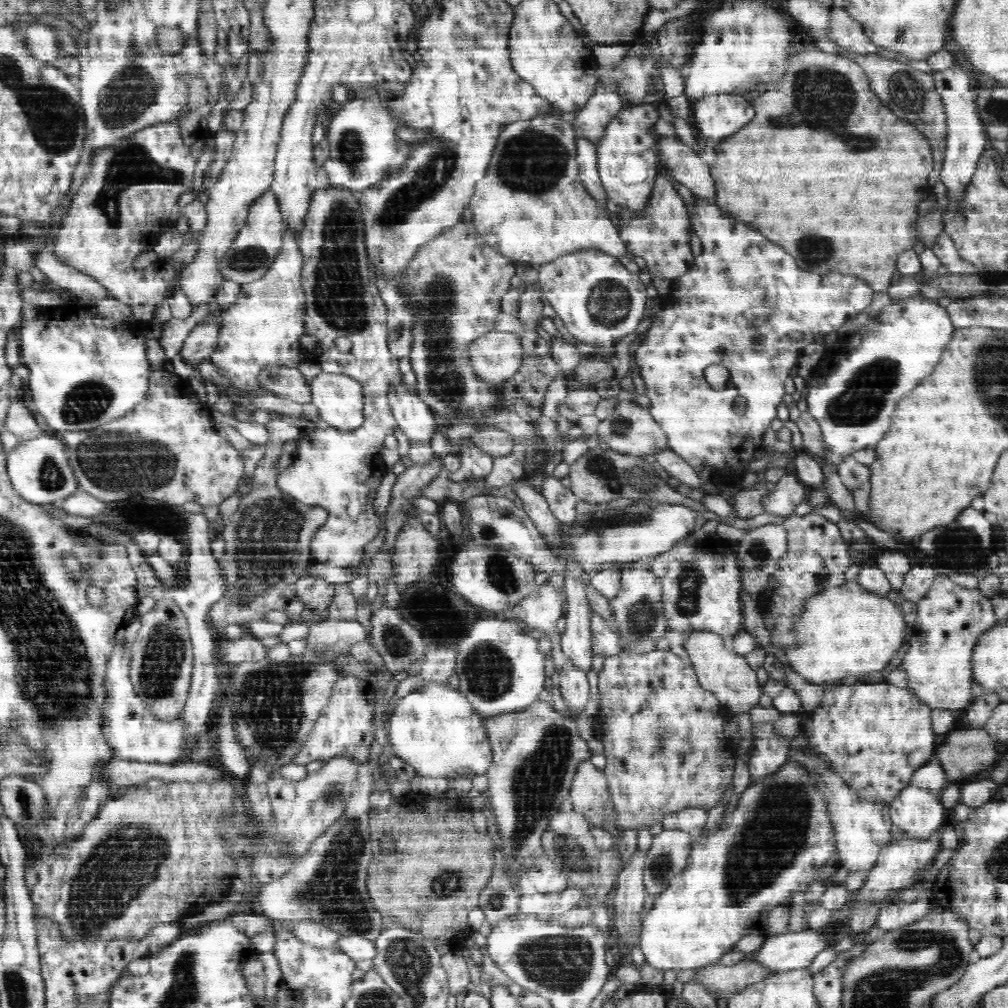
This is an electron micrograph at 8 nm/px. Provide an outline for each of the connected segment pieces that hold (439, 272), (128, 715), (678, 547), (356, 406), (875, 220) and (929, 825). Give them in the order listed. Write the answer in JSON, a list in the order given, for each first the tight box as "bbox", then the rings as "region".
[{"bbox":[396,217,538,454],"region":[[[461,217],[456,224],[446,228],[435,236],[430,242],[423,244],[416,251],[414,258],[409,262],[402,275],[396,282],[398,295],[404,298],[406,305],[412,311],[411,323],[412,342],[410,346],[411,370],[414,371],[416,384],[411,390],[418,395],[418,399],[426,404],[434,416],[441,423],[472,420],[486,422],[502,430],[507,430],[515,441],[525,438],[528,443],[529,454],[533,453],[533,446],[538,437],[535,425],[523,419],[516,410],[506,406],[500,394],[500,383],[488,382],[475,373],[469,350],[481,336],[495,330],[496,318],[502,312],[501,302],[504,294],[512,288],[510,280],[516,275],[517,262],[498,252],[490,246],[481,235],[472,221]]]},{"bbox":[104,646,187,763],"region":[[[117,646],[112,653],[112,664],[108,664],[108,704],[105,710],[105,717],[108,718],[105,724],[104,734],[107,736],[108,742],[116,749],[116,758],[140,761],[140,762],[164,762],[176,763],[187,758],[187,753],[182,749],[182,721],[180,719],[169,722],[160,723],[156,721],[148,711],[144,710],[144,704],[136,696],[136,691],[132,686],[129,676],[129,659],[128,650],[122,646]]]},{"bbox":[644,532,744,643],"region":[[[690,532],[678,540],[673,548],[657,557],[648,558],[644,564],[661,584],[662,615],[666,619],[666,630],[682,635],[684,642],[690,635],[708,631],[720,635],[722,640],[729,643],[738,632],[744,630],[742,565],[737,561],[734,545],[725,542],[722,547],[698,548],[692,543]]]},{"bbox":[311,373,365,432],"region":[[[320,373],[311,382],[312,404],[319,410],[319,416],[336,431],[348,432],[360,428],[365,421],[365,398],[362,385],[348,375]]]},{"bbox":[710,48,935,292],"region":[[[808,48],[808,50],[804,50],[804,52],[798,52],[798,54],[788,56],[786,74],[781,74],[780,80],[773,81],[766,88],[765,92],[759,95],[758,98],[754,98],[753,104],[754,109],[756,110],[756,116],[754,116],[752,120],[746,122],[742,128],[738,128],[736,132],[732,132],[732,136],[730,136],[730,138],[722,138],[720,142],[716,143],[718,146],[716,146],[716,144],[714,146],[714,148],[720,148],[720,144],[722,144],[722,150],[724,150],[724,154],[722,154],[722,156],[720,156],[720,154],[716,154],[713,161],[713,168],[710,168],[714,179],[714,202],[721,208],[723,213],[739,218],[740,220],[744,220],[760,232],[764,232],[763,235],[767,236],[770,240],[772,240],[772,242],[780,244],[780,246],[784,246],[784,248],[786,248],[786,252],[788,252],[788,254],[792,254],[792,256],[796,258],[796,262],[798,262],[798,266],[800,266],[800,268],[807,269],[808,272],[820,272],[820,274],[836,271],[852,274],[864,279],[868,282],[868,284],[871,284],[871,287],[876,292],[886,291],[886,288],[888,288],[888,286],[892,284],[892,280],[894,280],[894,272],[897,270],[898,254],[900,254],[900,252],[904,252],[904,250],[908,250],[908,248],[913,248],[918,240],[918,238],[914,236],[914,224],[916,224],[916,218],[918,218],[918,214],[916,214],[916,206],[918,206],[918,202],[922,200],[922,197],[914,198],[914,200],[912,200],[912,196],[920,196],[922,186],[926,186],[926,178],[928,178],[928,174],[931,174],[930,168],[933,168],[933,158],[935,154],[932,150],[931,144],[929,143],[928,137],[924,133],[919,132],[917,126],[913,122],[896,116],[890,108],[886,107],[886,105],[879,100],[877,94],[870,88],[869,82],[865,73],[862,71],[862,68],[860,68],[855,61],[845,58],[839,54],[829,54],[828,51],[818,50],[818,48],[812,48],[812,50]]]},{"bbox":[889,784,950,838],"region":[[[909,784],[900,789],[889,806],[893,824],[902,829],[907,837],[928,838],[950,819],[940,795],[929,788]]]}]

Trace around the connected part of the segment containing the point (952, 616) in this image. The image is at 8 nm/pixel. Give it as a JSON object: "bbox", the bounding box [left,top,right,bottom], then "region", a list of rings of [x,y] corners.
{"bbox":[902,574,994,710],"region":[[[936,574],[932,580],[929,592],[916,604],[917,621],[909,626],[907,641],[908,652],[902,660],[902,666],[907,673],[908,689],[919,700],[931,708],[947,708],[948,710],[964,710],[968,703],[968,686],[972,663],[972,648],[978,636],[994,624],[992,605],[988,597],[984,597],[978,589],[968,590],[952,581],[949,576]]]}

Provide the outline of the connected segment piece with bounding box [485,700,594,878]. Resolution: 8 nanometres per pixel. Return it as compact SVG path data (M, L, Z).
M538 700L524 712L485 718L485 727L493 746L493 763L486 772L489 787L486 793L490 818L498 833L498 845L494 854L496 868L499 874L520 878L524 872L528 872L526 860L541 851L542 832L548 826L550 816L557 814L561 804L568 798L578 764L590 759L594 752L580 734L575 721L566 714L557 712L551 702Z

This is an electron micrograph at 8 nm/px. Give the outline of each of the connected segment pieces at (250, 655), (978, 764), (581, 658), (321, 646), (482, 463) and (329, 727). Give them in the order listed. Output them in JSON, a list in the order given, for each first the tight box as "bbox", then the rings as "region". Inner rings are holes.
[{"bbox":[219,634,270,663],"region":[[[252,634],[237,641],[219,644],[219,652],[226,663],[256,662],[270,658],[268,648],[261,638]]]},{"bbox":[934,727,998,784],"region":[[[951,727],[944,744],[937,745],[934,750],[946,782],[960,784],[960,780],[966,780],[970,774],[992,768],[998,758],[995,741],[983,728],[959,730]]]},{"bbox":[561,562,595,673],"region":[[[568,562],[570,570],[565,576],[565,599],[567,600],[566,628],[561,634],[561,649],[567,662],[588,673],[595,656],[590,649],[590,617],[593,610],[585,594],[585,588],[577,577],[586,577],[573,562]]]},{"bbox":[305,617,365,655],"region":[[[328,617],[309,627],[305,651],[332,649],[336,653],[346,655],[354,643],[364,640],[365,629],[358,621]]]},{"bbox":[448,441,493,481],"region":[[[467,441],[454,450],[460,457],[461,465],[457,471],[449,471],[448,477],[454,481],[466,478],[487,477],[493,467],[493,456],[480,450],[476,444]]]},{"bbox":[293,675,380,765],"region":[[[347,675],[339,677],[332,690],[330,690],[330,696],[326,702],[326,706],[322,711],[322,716],[317,720],[312,734],[308,737],[308,740],[304,743],[303,749],[297,754],[297,757],[293,762],[299,762],[300,764],[308,764],[313,760],[329,761],[333,758],[348,757],[352,763],[360,765],[367,761],[370,756],[370,750],[372,750],[372,744],[379,741],[380,731],[378,736],[374,737],[374,723],[375,726],[379,724],[376,718],[376,710],[378,710],[376,704],[376,684],[372,679],[365,678],[365,676],[358,677],[358,675]]]}]

